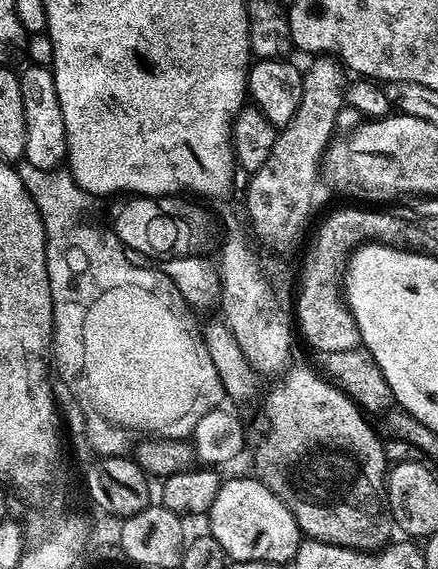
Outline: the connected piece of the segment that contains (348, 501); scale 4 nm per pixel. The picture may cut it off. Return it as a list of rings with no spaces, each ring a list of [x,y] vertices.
[[[293,370],[267,398],[271,435],[255,454],[254,473],[293,512],[308,539],[378,552],[393,538],[385,489],[389,454],[384,439],[363,419],[364,411],[322,373]]]

